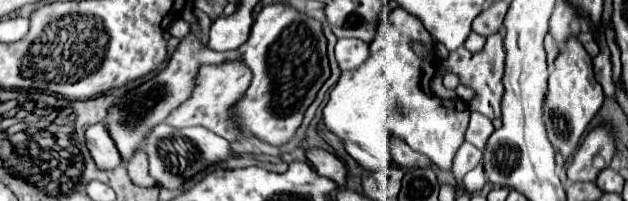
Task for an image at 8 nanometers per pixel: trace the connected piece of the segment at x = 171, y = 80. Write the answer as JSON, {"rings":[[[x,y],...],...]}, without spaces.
{"rings":[[[190,30],[188,36],[182,40],[182,44],[172,54],[170,62],[152,80],[148,80],[142,86],[138,86],[136,90],[128,92],[116,106],[110,108],[110,114],[106,116],[106,126],[108,126],[108,132],[110,132],[118,152],[122,154],[122,160],[128,160],[134,154],[134,150],[138,148],[140,140],[146,136],[146,132],[150,132],[156,124],[164,122],[164,118],[176,106],[180,106],[182,100],[186,100],[190,96],[196,72],[202,64],[218,64],[218,62],[224,62],[230,58],[230,54],[226,54],[226,52],[214,52],[206,47],[207,45],[202,44]]]}

